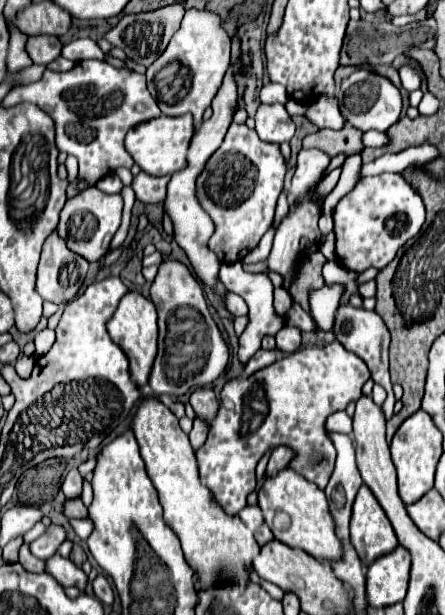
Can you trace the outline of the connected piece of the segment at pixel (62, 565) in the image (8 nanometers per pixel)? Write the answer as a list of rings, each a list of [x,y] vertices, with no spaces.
[[[59,555],[47,559],[47,573],[51,573],[63,587],[77,587],[81,593],[85,593],[85,587],[89,583],[81,567],[75,567],[69,559],[63,559]]]

